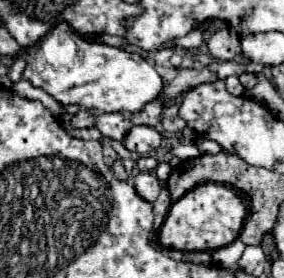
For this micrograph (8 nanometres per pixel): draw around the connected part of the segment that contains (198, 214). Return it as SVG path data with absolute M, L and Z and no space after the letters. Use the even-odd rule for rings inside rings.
M199 184L175 200L159 232L159 244L175 250L217 250L229 246L237 240L241 224L245 222L245 200L243 196L227 184Z

